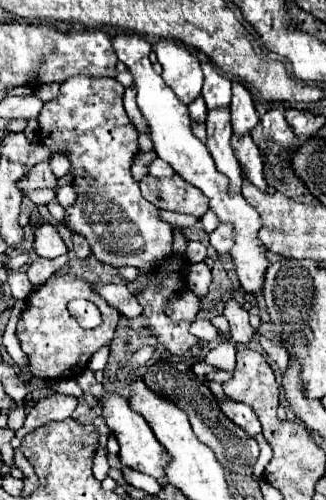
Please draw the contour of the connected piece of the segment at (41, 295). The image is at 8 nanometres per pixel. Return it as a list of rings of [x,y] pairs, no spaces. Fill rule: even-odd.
[[[65,274],[65,276],[51,276],[47,284],[39,286],[29,294],[25,300],[25,310],[21,314],[19,326],[17,326],[17,338],[21,342],[21,350],[31,358],[31,374],[35,378],[43,380],[61,380],[61,378],[75,378],[79,372],[83,372],[91,360],[91,356],[111,344],[119,312],[111,308],[105,300],[91,288],[91,284],[82,278]],[[75,298],[86,298],[103,314],[103,324],[95,330],[83,330],[67,312],[67,302]]]

